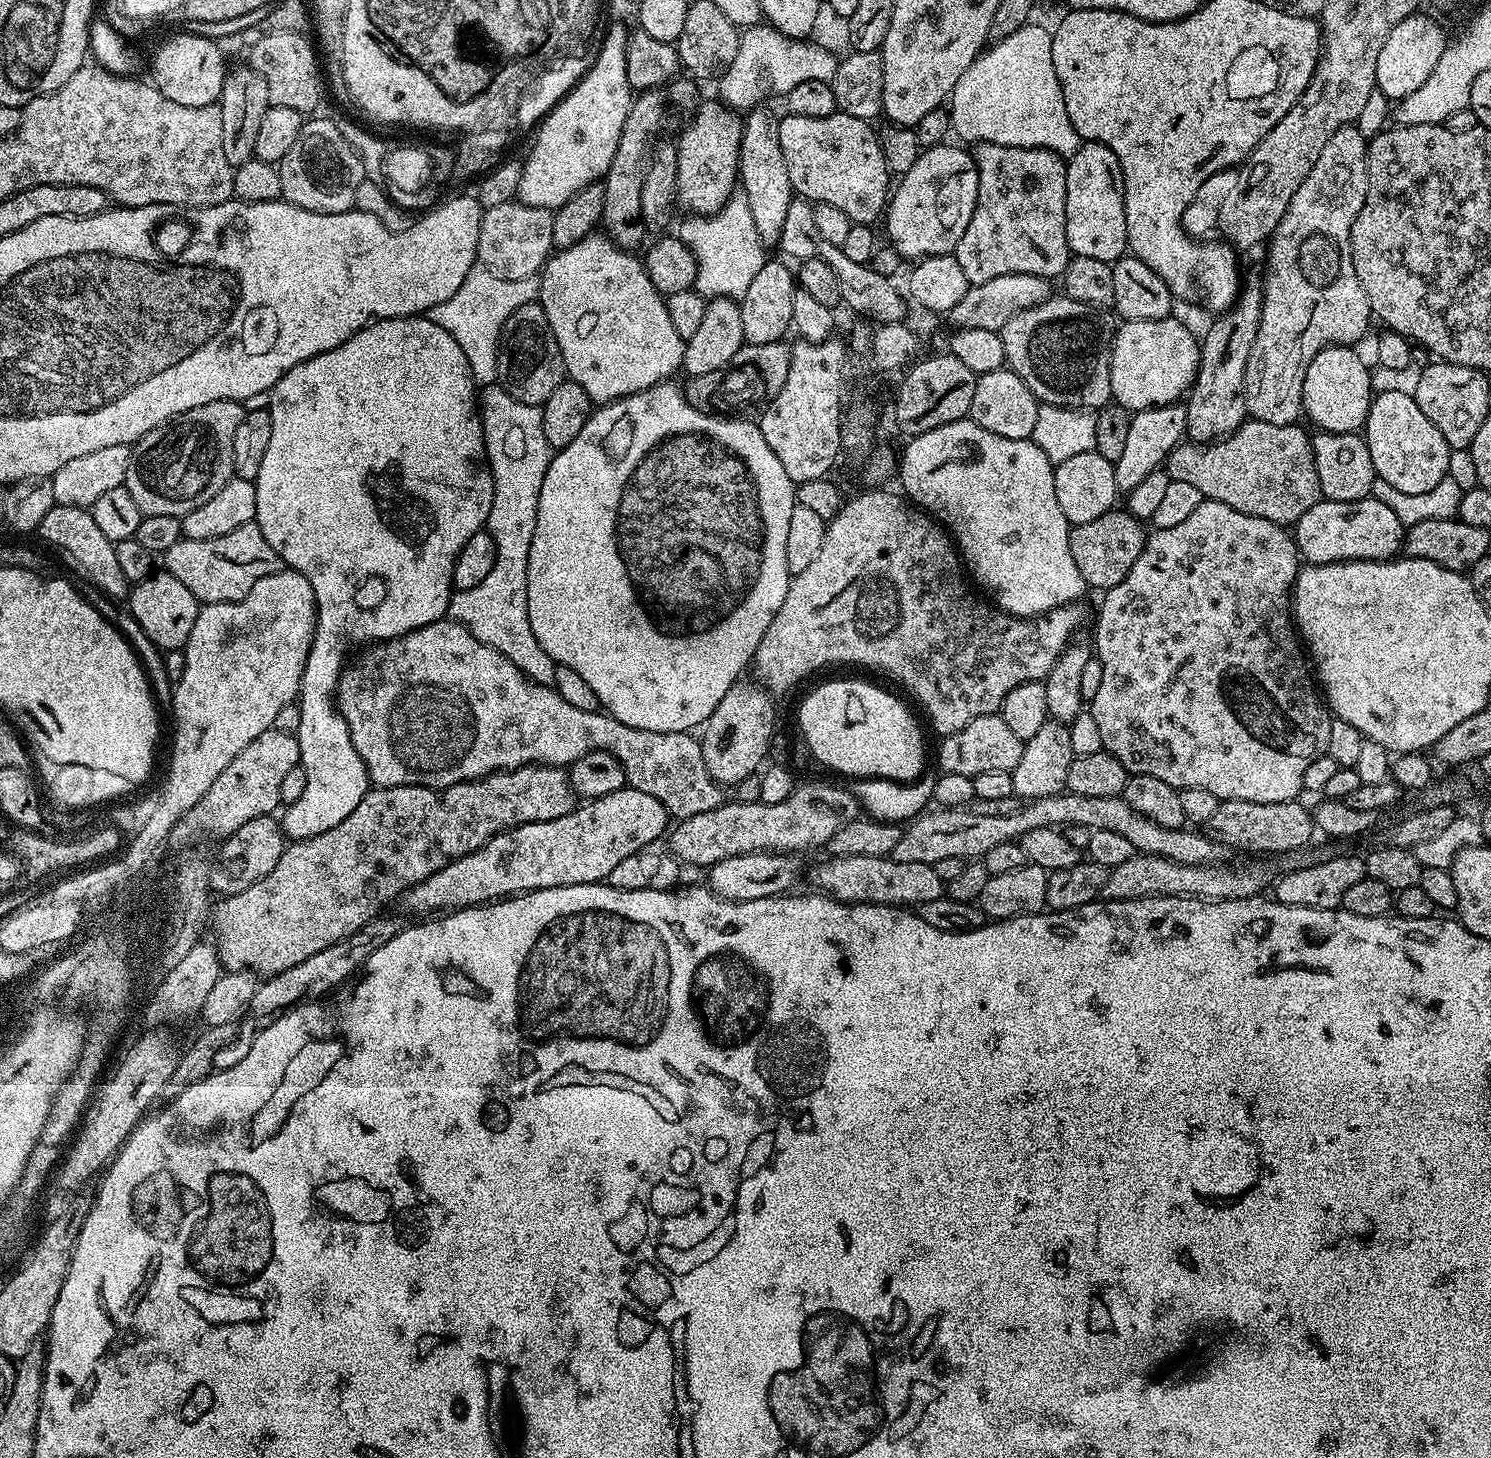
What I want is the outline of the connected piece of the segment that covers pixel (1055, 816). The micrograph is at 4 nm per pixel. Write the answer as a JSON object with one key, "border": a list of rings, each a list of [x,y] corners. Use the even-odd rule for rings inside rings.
{"border":[[[1065,791],[1059,796],[1047,796],[1024,802],[1020,810],[1009,815],[979,815],[964,808],[937,807],[936,812],[925,810],[901,831],[898,846],[894,846],[891,859],[898,862],[926,862],[937,864],[941,858],[962,858],[971,862],[982,858],[986,850],[1007,840],[1017,841],[1030,830],[1039,828],[1063,829],[1069,824],[1098,830],[1114,830],[1123,834],[1137,853],[1146,856],[1170,858],[1179,864],[1211,864],[1225,855],[1224,845],[1216,843],[1203,831],[1191,827],[1163,828],[1158,822],[1150,822],[1138,810],[1134,810],[1123,795],[1110,798],[1086,798],[1082,794]]]}

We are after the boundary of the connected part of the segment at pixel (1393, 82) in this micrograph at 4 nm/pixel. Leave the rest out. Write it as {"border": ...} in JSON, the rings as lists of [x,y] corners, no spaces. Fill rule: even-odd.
{"border":[[[1423,12],[1408,15],[1390,30],[1382,51],[1378,54],[1375,71],[1376,87],[1392,102],[1399,102],[1418,90],[1430,78],[1430,73],[1448,45],[1448,37],[1441,26]]]}

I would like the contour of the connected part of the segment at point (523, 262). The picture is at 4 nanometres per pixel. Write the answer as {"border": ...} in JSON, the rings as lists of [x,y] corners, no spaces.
{"border":[[[519,198],[502,202],[502,206],[483,209],[478,230],[479,263],[507,280],[537,275],[554,251],[553,209],[523,204]]]}

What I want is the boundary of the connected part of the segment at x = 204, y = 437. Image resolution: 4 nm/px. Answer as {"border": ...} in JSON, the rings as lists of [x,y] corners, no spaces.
{"border":[[[239,400],[206,402],[206,406],[194,406],[194,410],[186,410],[136,441],[132,448],[130,466],[126,470],[124,487],[130,498],[138,502],[141,513],[145,516],[174,514],[183,518],[190,510],[202,506],[202,502],[210,502],[210,498],[214,498],[214,494],[218,494],[218,490],[222,490],[222,486],[226,486],[226,482],[234,475],[234,430],[238,430],[244,414],[244,407]]]}

